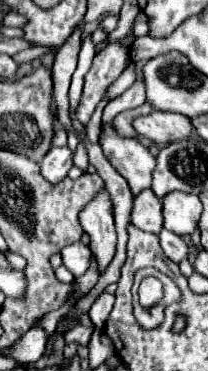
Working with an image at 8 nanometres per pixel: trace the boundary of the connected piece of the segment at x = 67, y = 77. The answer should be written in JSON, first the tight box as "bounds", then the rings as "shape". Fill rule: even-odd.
{"bounds":[53,25,83,137],"shape":[[[77,25],[75,31],[71,33],[71,37],[63,43],[63,47],[57,51],[55,55],[55,63],[53,63],[53,87],[55,87],[55,105],[57,105],[57,119],[59,125],[67,131],[79,137],[77,129],[71,123],[69,117],[69,83],[71,83],[71,75],[77,67],[77,55],[81,51],[81,33],[83,33],[83,25]]]}

